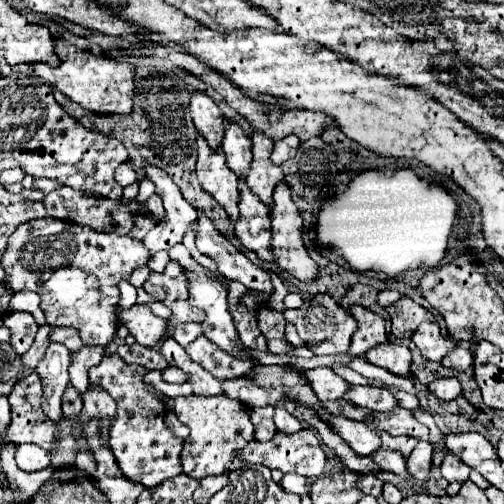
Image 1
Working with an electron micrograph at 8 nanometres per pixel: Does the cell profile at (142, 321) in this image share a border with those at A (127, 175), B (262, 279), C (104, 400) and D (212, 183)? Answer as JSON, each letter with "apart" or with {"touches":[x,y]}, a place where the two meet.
{"A":"apart","B":"apart","C":"apart","D":"apart"}

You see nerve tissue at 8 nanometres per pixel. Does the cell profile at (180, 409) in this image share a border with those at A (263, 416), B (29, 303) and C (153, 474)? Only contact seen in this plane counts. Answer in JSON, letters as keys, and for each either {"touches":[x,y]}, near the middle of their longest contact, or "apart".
{"A":{"touches":[252,423]},"B":"apart","C":{"touches":[180,455]}}

